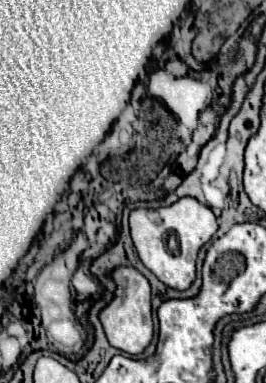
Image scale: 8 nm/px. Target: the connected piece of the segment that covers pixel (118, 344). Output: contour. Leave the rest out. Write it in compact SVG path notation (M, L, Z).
M115 268L113 280L117 284L117 292L113 302L101 312L101 322L107 334L107 340L113 348L139 356L153 340L153 320L151 320L151 286L147 278L135 268Z

